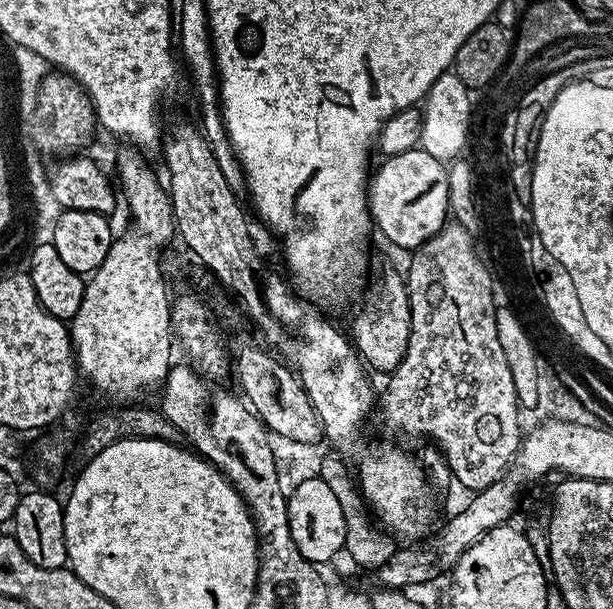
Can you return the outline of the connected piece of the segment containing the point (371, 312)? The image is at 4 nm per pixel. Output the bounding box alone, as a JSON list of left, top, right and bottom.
[349,264,411,373]

